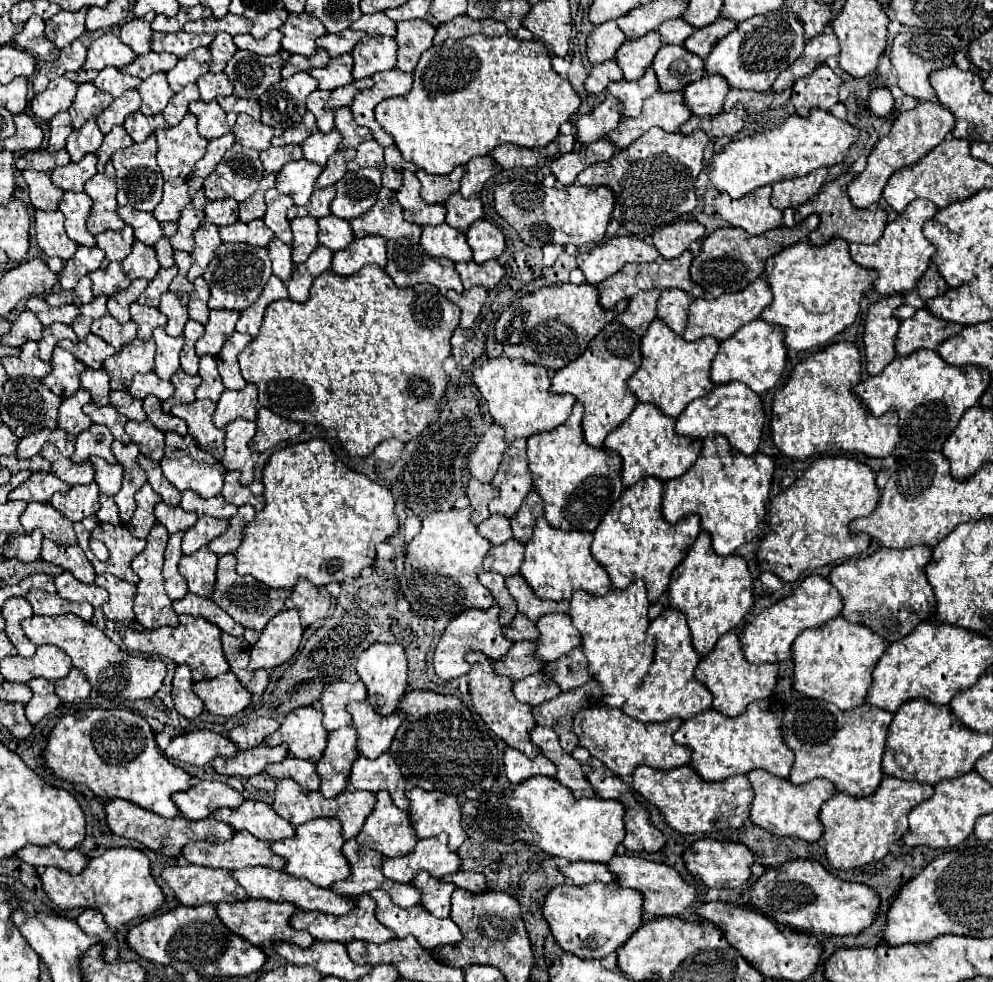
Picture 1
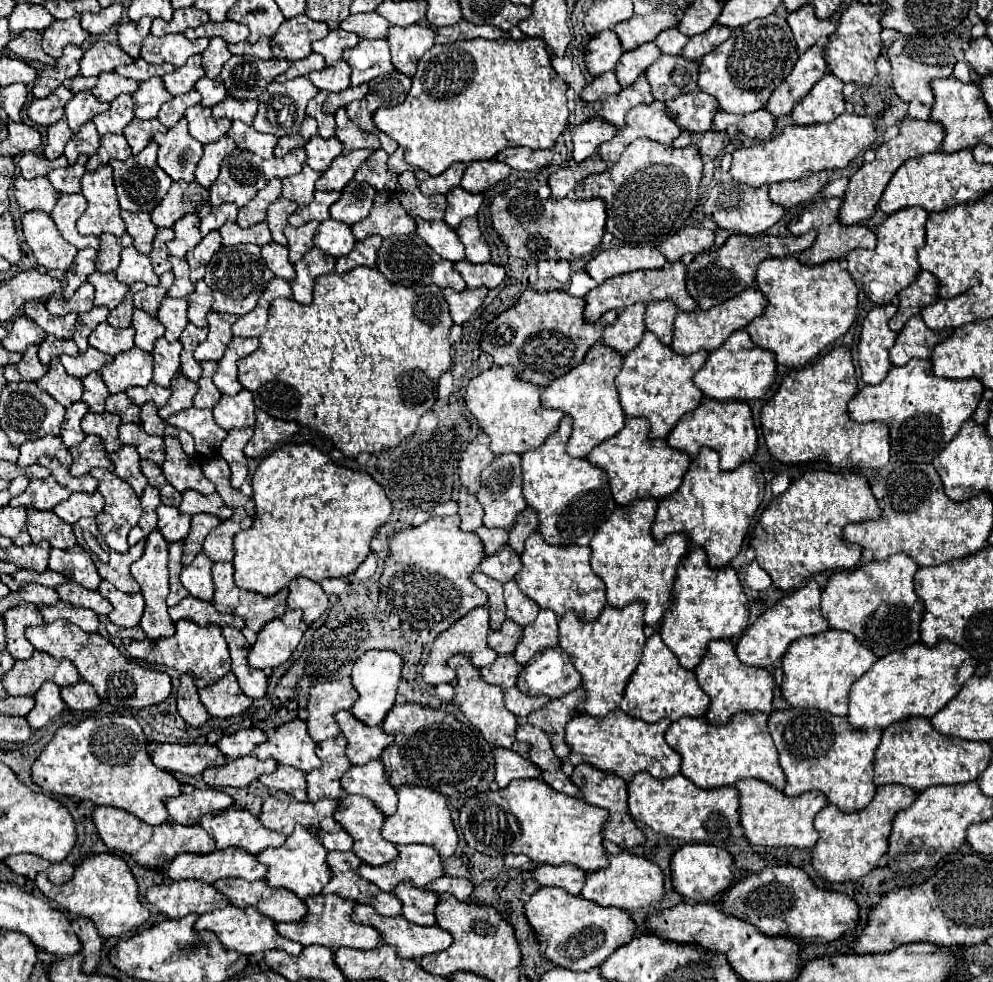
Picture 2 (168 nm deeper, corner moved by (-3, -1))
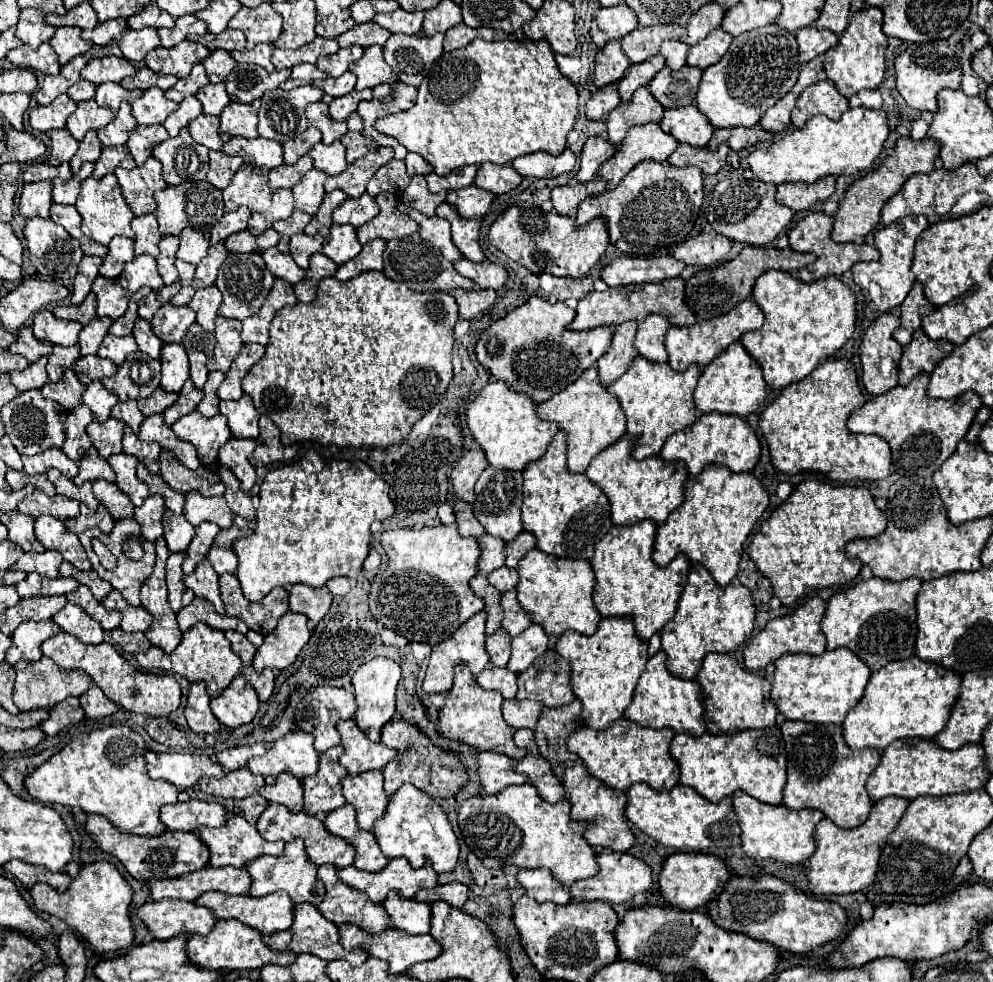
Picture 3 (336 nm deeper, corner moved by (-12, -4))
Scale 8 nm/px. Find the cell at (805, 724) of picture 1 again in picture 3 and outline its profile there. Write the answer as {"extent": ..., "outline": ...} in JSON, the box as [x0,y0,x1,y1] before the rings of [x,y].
{"extent":[782,722,880,828],"outline":[[[808,722],[782,724],[782,736],[788,752],[788,780],[782,804],[790,810],[820,810],[836,826],[856,828],[866,822],[872,800],[866,794],[866,780],[880,762],[874,750],[850,750],[842,742],[840,726],[810,726]]]}

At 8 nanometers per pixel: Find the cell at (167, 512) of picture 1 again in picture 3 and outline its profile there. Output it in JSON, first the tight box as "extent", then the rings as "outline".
{"extent":[162,510,194,552],"outline":[[[168,510],[162,516],[162,524],[164,524],[164,540],[168,544],[170,552],[184,552],[190,544],[190,540],[194,538],[194,526],[190,526],[190,522],[186,522],[186,518],[182,516],[174,516]]]}

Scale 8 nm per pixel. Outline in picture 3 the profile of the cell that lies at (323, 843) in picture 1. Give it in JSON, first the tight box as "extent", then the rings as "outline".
{"extent":[244,838,324,906],"outline":[[[300,838],[286,844],[284,852],[280,856],[258,856],[252,862],[246,862],[244,870],[252,878],[248,896],[258,898],[258,896],[266,896],[266,894],[282,890],[282,892],[286,892],[290,896],[290,900],[294,904],[308,902],[308,904],[314,904],[314,906],[318,906],[318,902],[322,902],[322,898],[324,898],[324,886],[316,878],[318,866],[310,866],[310,862],[306,862],[306,850],[302,846]]]}

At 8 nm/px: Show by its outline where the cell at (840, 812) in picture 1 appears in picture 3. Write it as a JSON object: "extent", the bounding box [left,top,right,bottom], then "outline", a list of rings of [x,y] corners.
{"extent":[806,796,908,896],"outline":[[[896,796],[884,798],[882,802],[876,802],[872,806],[870,816],[862,826],[850,830],[834,826],[834,822],[830,822],[828,818],[822,818],[814,832],[816,850],[810,856],[806,870],[808,890],[814,896],[830,896],[830,894],[852,894],[870,886],[874,882],[882,846],[886,846],[888,834],[898,826],[906,808],[908,808],[908,800],[904,798],[896,798]]]}

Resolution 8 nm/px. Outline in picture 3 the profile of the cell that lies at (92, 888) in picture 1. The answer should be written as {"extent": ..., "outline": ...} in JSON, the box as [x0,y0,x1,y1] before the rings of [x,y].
{"extent":[30,862,134,954],"outline":[[[94,862],[84,866],[80,874],[70,882],[66,892],[56,892],[46,884],[34,884],[30,894],[38,910],[64,920],[96,954],[130,948],[134,940],[128,912],[132,890],[124,876],[110,862]]]}

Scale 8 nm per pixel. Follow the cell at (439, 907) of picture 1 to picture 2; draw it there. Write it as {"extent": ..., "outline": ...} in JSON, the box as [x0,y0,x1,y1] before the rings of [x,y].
{"extent":[393,881,437,925],"outline":[[[411,881],[399,883],[393,891],[403,901],[403,917],[411,919],[417,925],[435,925],[435,907],[437,907],[437,895],[433,891],[425,891],[415,887]]]}

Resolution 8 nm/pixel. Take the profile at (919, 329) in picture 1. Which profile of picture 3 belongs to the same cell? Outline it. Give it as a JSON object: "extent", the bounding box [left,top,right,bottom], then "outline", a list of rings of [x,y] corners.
{"extent":[898,330,952,386],"outline":[[[916,330],[912,342],[904,348],[898,364],[898,384],[906,386],[912,378],[920,374],[932,374],[936,364],[946,358],[952,350],[952,344],[946,340],[930,340],[924,330]]]}

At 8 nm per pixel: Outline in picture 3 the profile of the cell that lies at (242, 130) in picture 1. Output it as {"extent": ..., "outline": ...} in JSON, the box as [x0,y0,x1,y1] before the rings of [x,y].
{"extent":[222,138,282,170],"outline":[[[230,138],[228,144],[222,148],[228,156],[240,156],[246,164],[252,166],[266,166],[268,170],[282,164],[282,144],[270,142],[266,138],[244,140],[244,138]]]}

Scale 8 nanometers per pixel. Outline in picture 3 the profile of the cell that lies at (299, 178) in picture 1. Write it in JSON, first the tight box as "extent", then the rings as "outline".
{"extent":[292,170,328,214],"outline":[[[310,170],[308,174],[304,174],[300,184],[296,184],[292,188],[294,208],[308,212],[308,214],[316,214],[320,204],[322,204],[322,198],[324,198],[326,178],[328,176],[324,172],[318,172],[318,170]]]}

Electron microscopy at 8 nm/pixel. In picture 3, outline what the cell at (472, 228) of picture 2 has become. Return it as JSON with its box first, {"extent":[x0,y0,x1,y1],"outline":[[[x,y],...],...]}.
{"extent":[436,202,484,262],"outline":[[[442,202],[436,208],[436,216],[446,218],[452,224],[452,242],[462,252],[464,258],[482,262],[484,254],[478,244],[478,230],[480,230],[480,218],[462,218],[454,206],[448,202]]]}

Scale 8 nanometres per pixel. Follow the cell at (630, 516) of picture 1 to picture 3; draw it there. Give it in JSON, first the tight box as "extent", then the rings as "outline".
{"extent":[590,520,690,640],"outline":[[[642,520],[634,526],[614,526],[598,544],[590,560],[596,586],[594,586],[594,606],[602,618],[610,616],[630,616],[636,628],[636,636],[650,640],[652,634],[660,632],[664,624],[676,614],[676,602],[688,578],[690,562],[686,556],[676,556],[666,568],[658,568],[652,562],[656,524],[652,520]]]}

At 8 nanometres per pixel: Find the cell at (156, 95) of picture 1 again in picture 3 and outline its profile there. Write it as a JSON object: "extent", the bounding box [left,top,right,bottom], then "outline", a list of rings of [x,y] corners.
{"extent":[132,88,178,124],"outline":[[[150,88],[132,104],[132,116],[138,124],[162,124],[170,112],[178,108],[176,102],[164,98],[164,92]]]}

